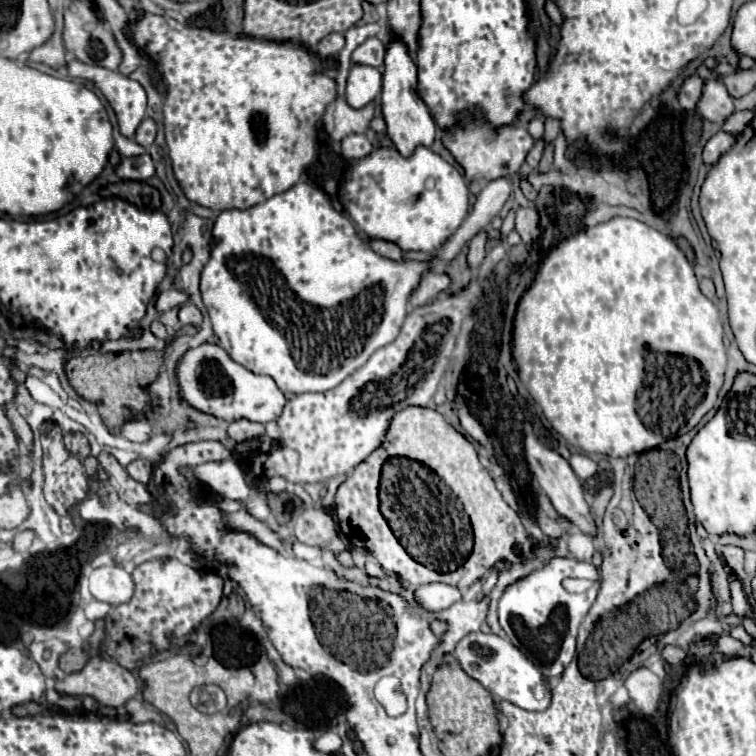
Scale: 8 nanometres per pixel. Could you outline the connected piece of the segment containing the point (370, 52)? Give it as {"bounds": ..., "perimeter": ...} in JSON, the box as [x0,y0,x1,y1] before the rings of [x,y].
{"bounds":[354,37,386,67],"perimeter":[[[370,37],[354,49],[354,63],[382,67],[384,65],[384,51],[386,51],[386,45],[378,37]]]}

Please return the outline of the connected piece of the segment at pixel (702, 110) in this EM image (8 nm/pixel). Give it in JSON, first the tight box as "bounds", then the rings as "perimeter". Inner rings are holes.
{"bounds":[698,79,734,125],"perimeter":[[[718,79],[706,81],[702,99],[698,101],[698,113],[704,119],[708,119],[712,123],[718,123],[718,125],[722,125],[734,113],[732,97],[728,95],[722,81],[718,81]]]}

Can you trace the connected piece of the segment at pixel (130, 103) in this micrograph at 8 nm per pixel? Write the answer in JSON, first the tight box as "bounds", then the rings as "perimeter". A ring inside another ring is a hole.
{"bounds":[66,59,146,137],"perimeter":[[[78,59],[68,61],[66,67],[68,67],[70,77],[84,77],[84,79],[92,81],[104,93],[104,97],[108,99],[108,103],[112,105],[112,109],[118,117],[122,135],[132,137],[146,113],[144,87],[138,81],[134,81],[118,71],[110,71],[110,69],[104,69],[98,65],[86,65]]]}

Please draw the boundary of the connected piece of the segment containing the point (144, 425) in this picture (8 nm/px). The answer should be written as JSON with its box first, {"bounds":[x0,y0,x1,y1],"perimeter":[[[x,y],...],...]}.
{"bounds":[122,419,152,443],"perimeter":[[[128,419],[124,425],[122,425],[122,435],[130,441],[138,441],[138,443],[144,443],[150,439],[152,435],[152,427],[148,421],[144,419]]]}

